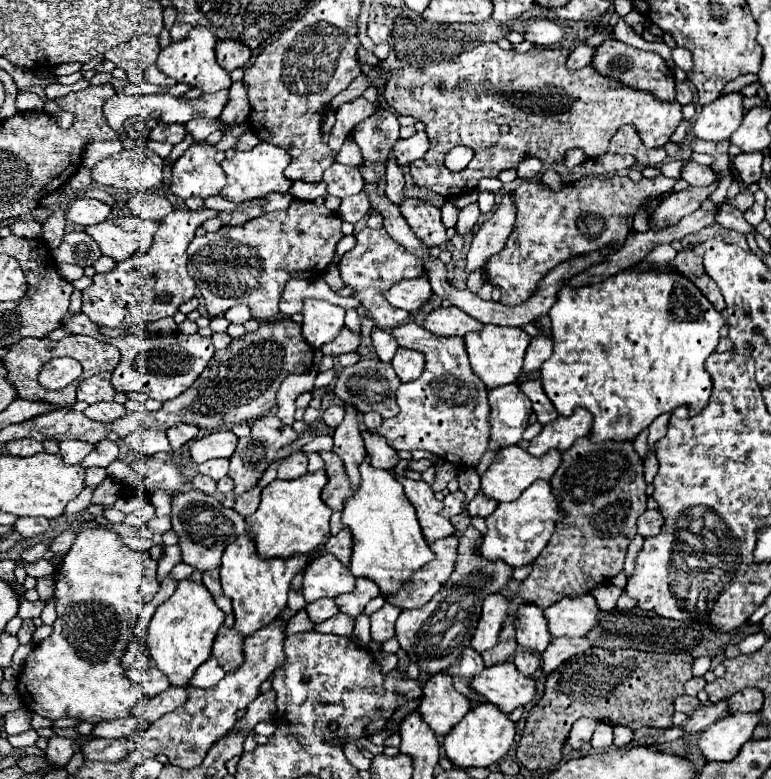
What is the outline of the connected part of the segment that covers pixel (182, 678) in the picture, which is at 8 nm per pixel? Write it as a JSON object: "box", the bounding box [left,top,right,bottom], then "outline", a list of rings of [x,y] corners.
{"box":[148,578,224,686],"outline":[[[190,578],[180,580],[176,592],[158,606],[148,630],[148,652],[158,670],[162,670],[172,686],[186,686],[194,670],[210,658],[210,648],[218,628],[224,624],[224,612],[212,600],[202,582]]]}

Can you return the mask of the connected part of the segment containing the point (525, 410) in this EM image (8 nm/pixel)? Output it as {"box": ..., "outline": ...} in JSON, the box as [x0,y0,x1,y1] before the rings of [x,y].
{"box":[488,384,532,452],"outline":[[[504,384],[500,388],[492,388],[488,392],[490,400],[490,452],[500,452],[500,448],[508,448],[522,440],[522,432],[528,426],[528,416],[532,412],[530,400],[522,394],[518,384]]]}

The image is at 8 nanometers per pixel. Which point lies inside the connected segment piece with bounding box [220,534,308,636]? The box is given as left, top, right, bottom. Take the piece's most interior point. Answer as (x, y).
(259, 588)

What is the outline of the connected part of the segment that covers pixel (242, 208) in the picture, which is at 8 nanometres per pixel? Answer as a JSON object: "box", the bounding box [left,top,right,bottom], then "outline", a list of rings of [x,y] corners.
{"box":[218,200,268,226],"outline":[[[252,200],[252,202],[240,204],[240,206],[238,206],[236,210],[232,210],[232,212],[220,212],[218,218],[222,220],[222,224],[228,224],[228,226],[240,226],[240,224],[244,224],[246,220],[264,214],[266,210],[268,210],[266,200]]]}

